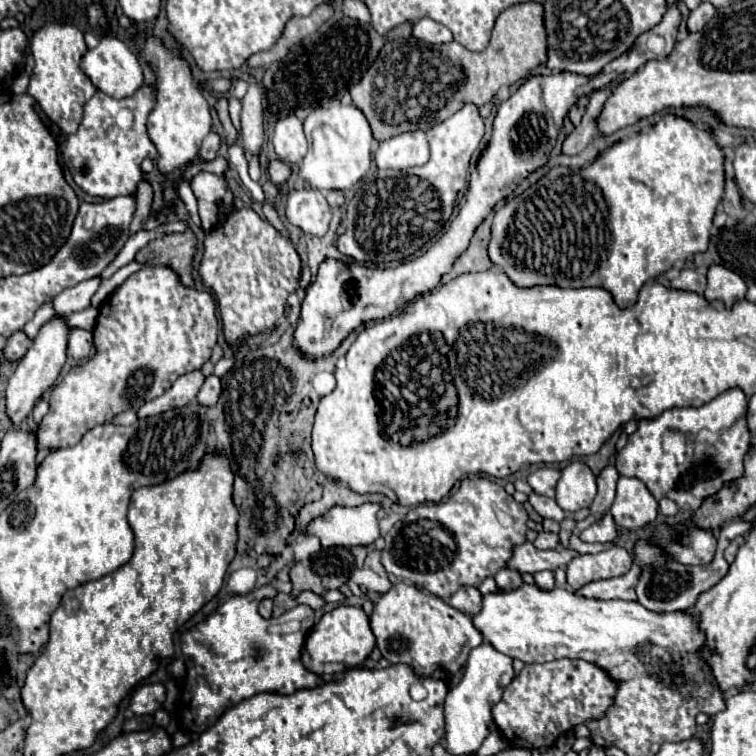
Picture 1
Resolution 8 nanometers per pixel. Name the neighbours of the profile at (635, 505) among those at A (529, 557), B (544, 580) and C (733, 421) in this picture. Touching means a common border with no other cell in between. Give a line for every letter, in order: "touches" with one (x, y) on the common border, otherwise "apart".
A: apart
B: apart
C: touches (642, 483)

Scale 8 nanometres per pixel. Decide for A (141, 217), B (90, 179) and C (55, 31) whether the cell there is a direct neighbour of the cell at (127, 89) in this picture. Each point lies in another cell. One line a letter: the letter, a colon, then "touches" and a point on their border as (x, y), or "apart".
A: apart
B: touches (120, 98)
C: touches (85, 73)

